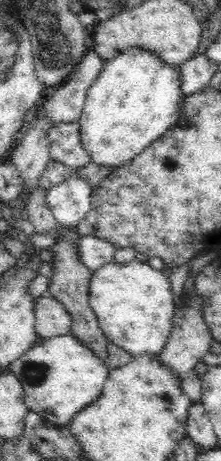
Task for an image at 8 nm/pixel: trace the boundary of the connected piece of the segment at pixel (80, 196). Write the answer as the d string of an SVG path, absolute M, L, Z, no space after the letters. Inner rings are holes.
M77 175L49 189L45 203L51 209L57 226L76 229L89 213L92 192L87 181Z

